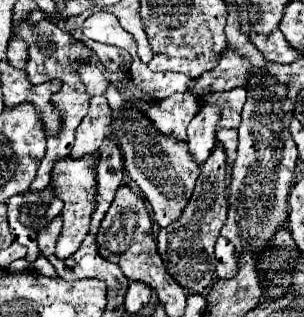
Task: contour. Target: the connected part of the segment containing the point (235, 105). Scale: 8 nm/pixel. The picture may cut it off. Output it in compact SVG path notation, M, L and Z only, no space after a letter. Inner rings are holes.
M236 87L228 93L212 93L212 97L198 97L200 107L204 105L216 105L220 109L220 121L216 125L218 129L236 129L240 125L240 113L246 101L246 87Z

